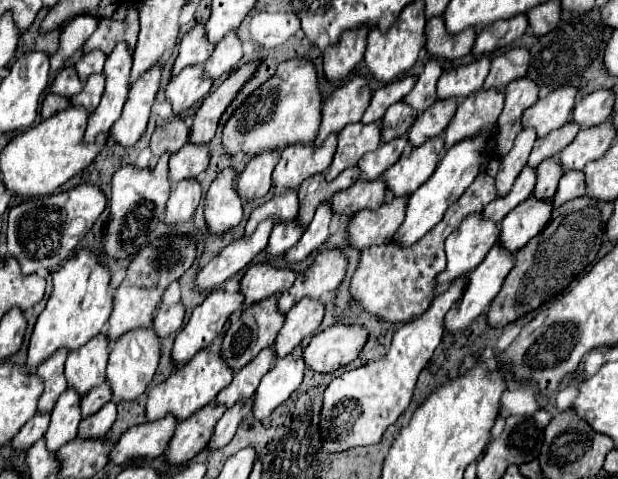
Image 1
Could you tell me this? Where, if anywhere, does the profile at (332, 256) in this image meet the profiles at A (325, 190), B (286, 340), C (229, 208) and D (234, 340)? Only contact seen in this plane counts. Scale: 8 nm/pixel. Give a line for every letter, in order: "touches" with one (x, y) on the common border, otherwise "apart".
A: apart
B: touches (300, 301)
C: apart
D: touches (278, 306)

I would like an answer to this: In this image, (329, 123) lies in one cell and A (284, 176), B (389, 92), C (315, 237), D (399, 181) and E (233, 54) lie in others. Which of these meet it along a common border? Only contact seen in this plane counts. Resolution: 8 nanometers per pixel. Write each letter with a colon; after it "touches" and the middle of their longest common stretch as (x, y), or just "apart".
A: touches (324, 140)
B: touches (367, 107)
C: apart
D: apart
E: apart

